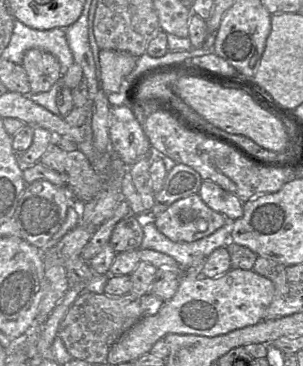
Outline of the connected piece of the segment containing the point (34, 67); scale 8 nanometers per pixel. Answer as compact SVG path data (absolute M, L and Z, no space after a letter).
M39 49L27 50L21 66L28 76L31 93L47 92L61 78L58 60Z

